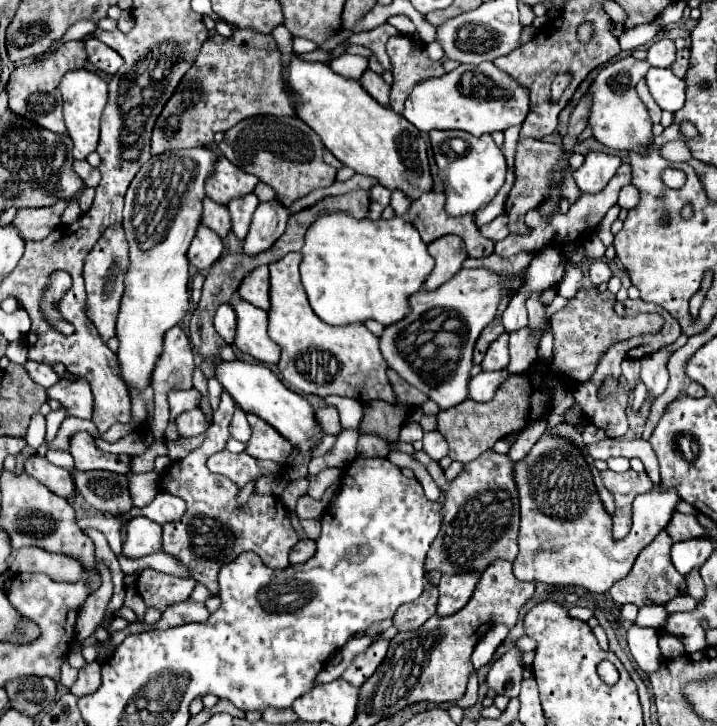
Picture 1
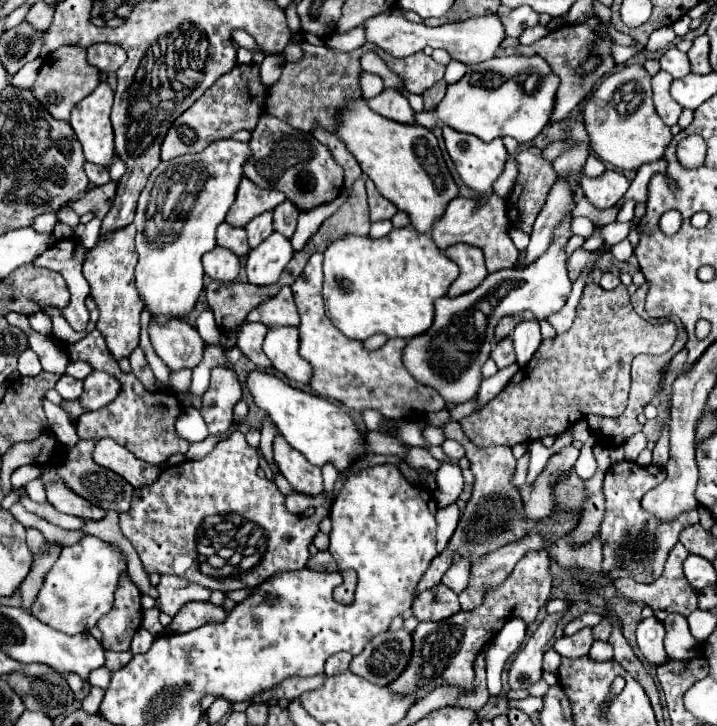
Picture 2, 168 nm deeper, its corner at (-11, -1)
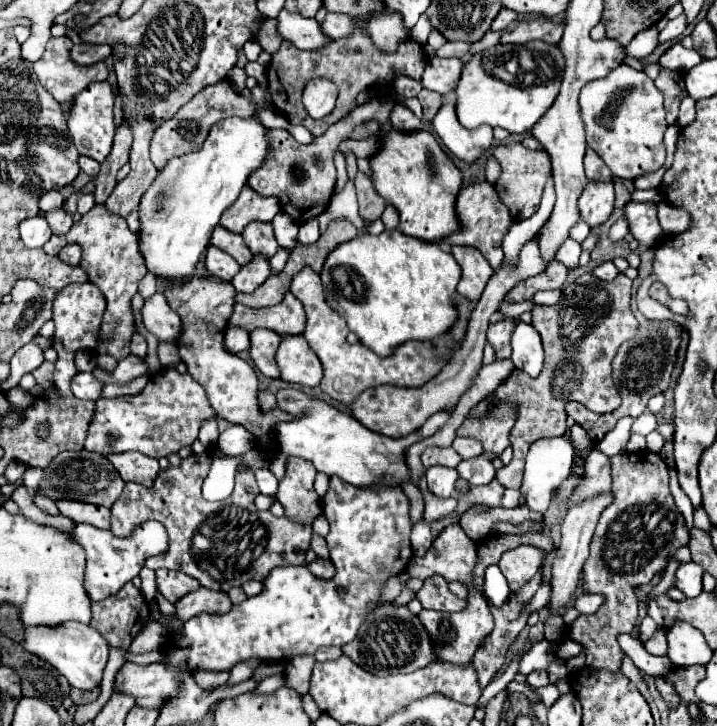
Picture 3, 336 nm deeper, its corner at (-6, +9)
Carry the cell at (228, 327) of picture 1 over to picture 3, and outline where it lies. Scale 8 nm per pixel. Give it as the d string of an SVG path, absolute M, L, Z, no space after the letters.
M254 330L250 334L250 356L258 370L268 378L280 378L278 364L274 362L274 350L278 350L280 340L282 336L272 330Z

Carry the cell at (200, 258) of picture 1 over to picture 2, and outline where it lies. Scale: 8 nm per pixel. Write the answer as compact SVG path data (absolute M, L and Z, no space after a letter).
M215 246L203 256L203 268L205 274L209 274L213 280L233 282L239 274L239 258L231 250Z

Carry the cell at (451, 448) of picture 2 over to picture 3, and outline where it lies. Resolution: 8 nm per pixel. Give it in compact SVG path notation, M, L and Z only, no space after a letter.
M456 438L452 448L462 456L462 458L474 458L482 454L482 442L476 438Z

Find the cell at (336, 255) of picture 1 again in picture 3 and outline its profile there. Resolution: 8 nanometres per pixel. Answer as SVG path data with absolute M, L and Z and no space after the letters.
M384 230L378 236L366 234L338 246L326 258L320 278L328 302L346 318L350 332L378 356L388 356L408 340L434 340L452 330L458 320L456 284L460 282L460 274L454 256L446 254L438 244L422 242L400 230Z

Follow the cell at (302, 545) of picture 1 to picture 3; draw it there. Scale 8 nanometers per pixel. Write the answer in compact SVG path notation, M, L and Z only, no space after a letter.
M318 558L316 562L312 562L312 564L308 566L308 570L310 570L316 578L322 578L322 580L330 580L330 578L334 576L334 566L332 566L332 562L330 562L330 560L322 560L322 558Z

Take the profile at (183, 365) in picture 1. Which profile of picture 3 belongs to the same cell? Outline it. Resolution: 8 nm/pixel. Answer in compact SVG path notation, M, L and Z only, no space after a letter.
M162 292L152 294L150 298L144 300L142 306L142 318L144 326L164 342L176 342L180 334L180 318L178 314L168 306L166 298Z

